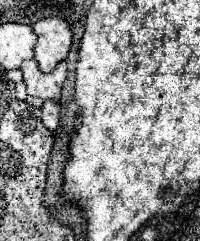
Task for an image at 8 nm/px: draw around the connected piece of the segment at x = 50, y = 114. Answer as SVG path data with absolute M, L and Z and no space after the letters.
M46 100L42 104L42 122L48 130L58 128L58 116L60 116L60 104L54 100Z

